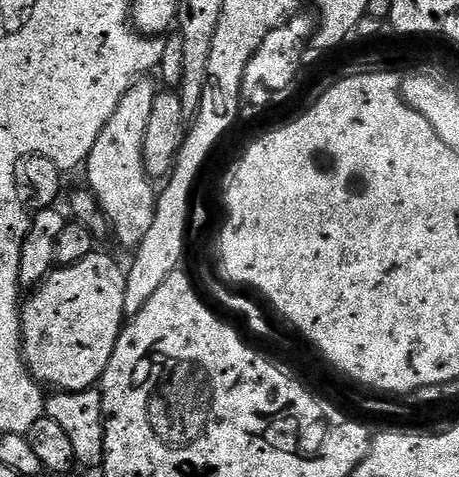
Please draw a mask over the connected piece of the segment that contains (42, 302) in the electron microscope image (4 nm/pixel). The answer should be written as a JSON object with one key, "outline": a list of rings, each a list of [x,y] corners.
{"outline":[[[96,251],[81,259],[81,263],[52,269],[50,275],[34,290],[31,296],[35,297],[22,302],[23,360],[40,386],[60,393],[79,393],[92,388],[102,378],[125,324],[126,286],[124,266],[119,266],[109,254]]]}

